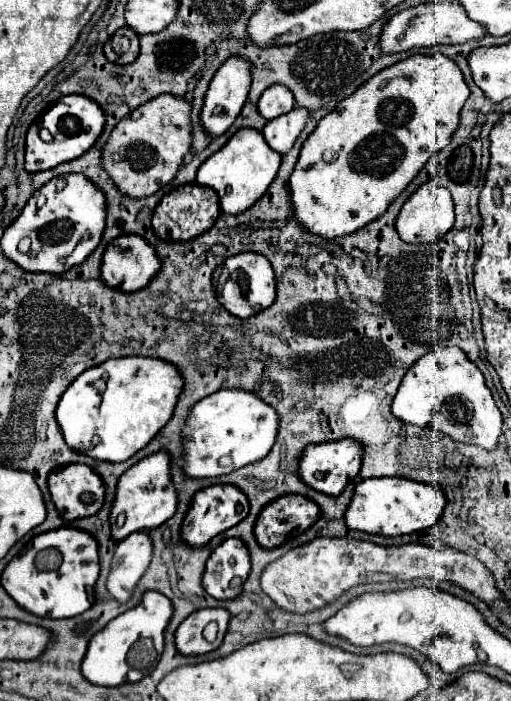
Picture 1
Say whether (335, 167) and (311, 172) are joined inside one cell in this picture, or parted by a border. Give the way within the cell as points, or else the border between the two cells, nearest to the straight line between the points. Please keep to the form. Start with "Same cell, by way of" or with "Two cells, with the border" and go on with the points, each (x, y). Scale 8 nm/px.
Same cell, by way of (313, 173)

